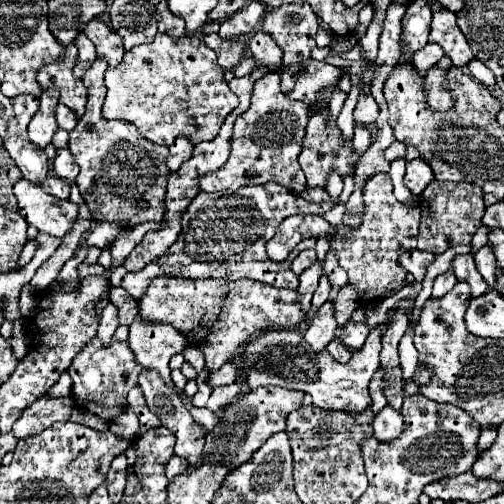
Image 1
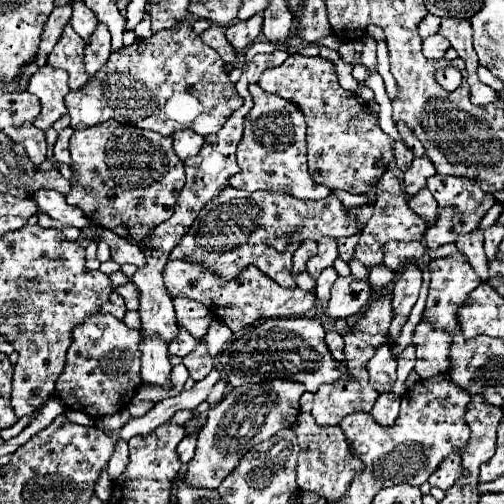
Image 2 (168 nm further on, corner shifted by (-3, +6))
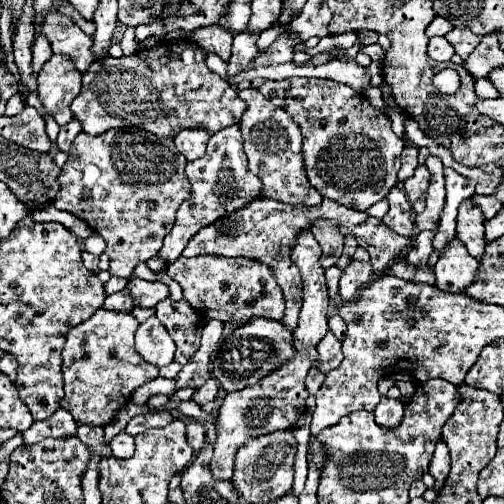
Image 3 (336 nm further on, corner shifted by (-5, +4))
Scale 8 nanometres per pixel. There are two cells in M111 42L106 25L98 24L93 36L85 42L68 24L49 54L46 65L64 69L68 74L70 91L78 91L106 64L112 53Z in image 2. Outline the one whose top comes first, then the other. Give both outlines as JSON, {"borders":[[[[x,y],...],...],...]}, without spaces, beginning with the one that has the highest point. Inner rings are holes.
{"borders":[[[[68,24],[47,58],[47,66],[67,72],[70,91],[78,91],[89,82],[90,77],[84,65],[85,46],[86,42],[73,30],[73,26]]],[[[98,24],[84,50],[85,70],[90,78],[93,78],[109,59],[112,53],[111,42],[111,34],[106,25]]]]}

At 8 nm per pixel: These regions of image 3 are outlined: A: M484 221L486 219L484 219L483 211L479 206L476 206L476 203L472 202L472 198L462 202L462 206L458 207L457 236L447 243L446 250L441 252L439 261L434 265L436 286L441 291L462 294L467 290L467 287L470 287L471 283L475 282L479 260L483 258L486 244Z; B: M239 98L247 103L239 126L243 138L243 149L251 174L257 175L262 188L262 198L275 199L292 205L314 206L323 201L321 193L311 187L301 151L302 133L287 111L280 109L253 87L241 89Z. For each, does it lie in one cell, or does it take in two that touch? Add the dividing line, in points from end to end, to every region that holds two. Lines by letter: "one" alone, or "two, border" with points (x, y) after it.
A: two, border (457, 236), (466, 250), (478, 260)
B: one

